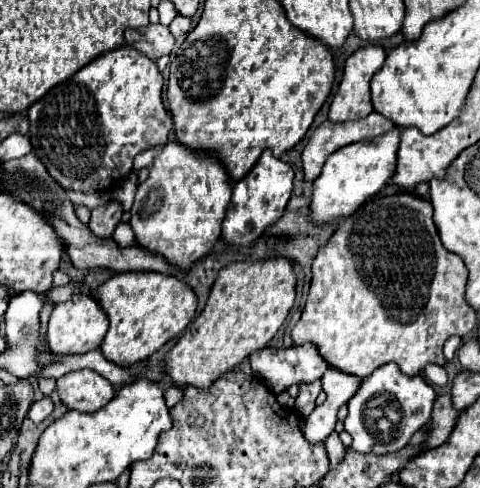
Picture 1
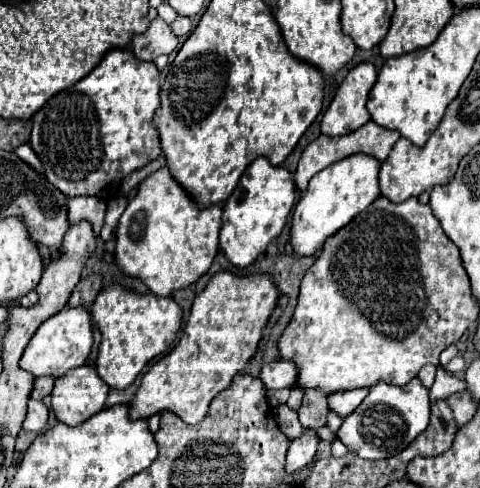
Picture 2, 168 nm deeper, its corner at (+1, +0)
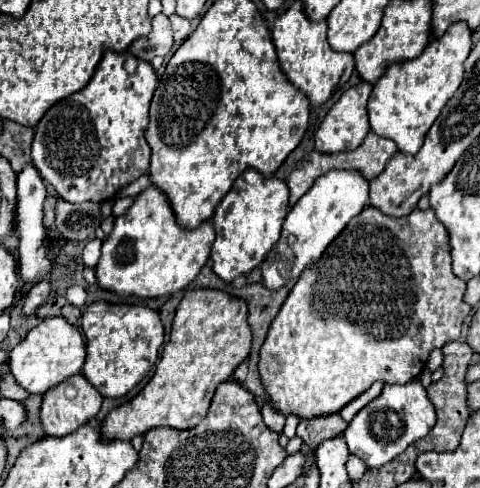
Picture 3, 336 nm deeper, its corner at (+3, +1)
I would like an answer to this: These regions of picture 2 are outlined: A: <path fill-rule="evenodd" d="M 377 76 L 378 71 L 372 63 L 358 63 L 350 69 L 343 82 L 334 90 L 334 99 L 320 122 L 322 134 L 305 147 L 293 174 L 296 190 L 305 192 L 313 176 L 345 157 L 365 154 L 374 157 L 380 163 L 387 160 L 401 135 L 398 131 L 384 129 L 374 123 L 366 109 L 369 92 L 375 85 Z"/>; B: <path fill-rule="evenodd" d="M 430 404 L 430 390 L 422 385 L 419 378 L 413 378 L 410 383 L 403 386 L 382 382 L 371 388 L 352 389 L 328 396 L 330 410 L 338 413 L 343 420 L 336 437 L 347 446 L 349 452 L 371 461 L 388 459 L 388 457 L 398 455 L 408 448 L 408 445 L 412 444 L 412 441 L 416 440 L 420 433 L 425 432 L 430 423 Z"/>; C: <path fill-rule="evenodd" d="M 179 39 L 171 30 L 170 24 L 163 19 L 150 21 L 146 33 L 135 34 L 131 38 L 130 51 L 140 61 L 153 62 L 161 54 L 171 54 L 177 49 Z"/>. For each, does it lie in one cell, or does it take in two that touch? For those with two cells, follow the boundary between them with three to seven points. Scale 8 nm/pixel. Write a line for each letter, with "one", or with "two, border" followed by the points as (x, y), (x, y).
A: two, border (370, 120), (359, 128), (341, 136), (335, 137), (322, 134)
B: two, border (370, 388), (359, 404), (342, 418)
C: one

